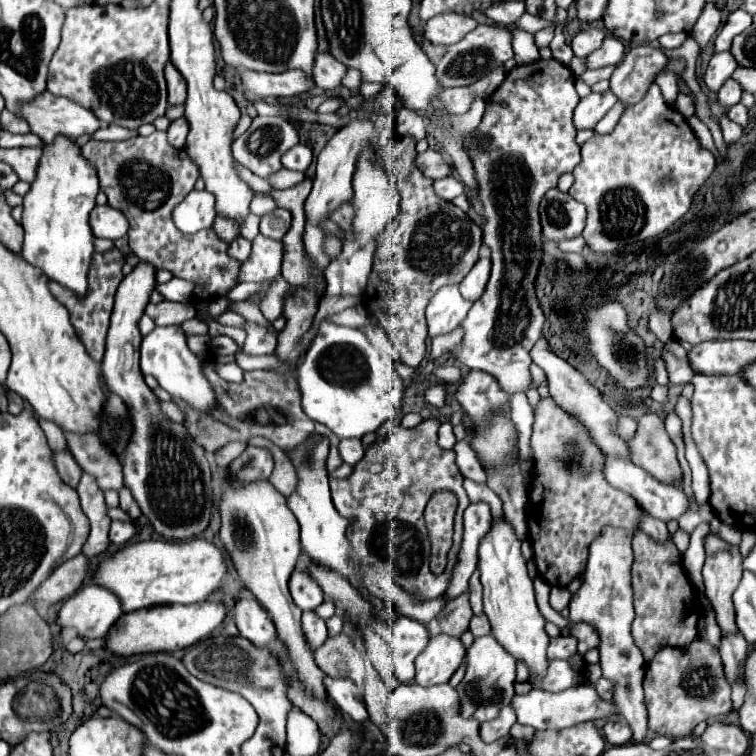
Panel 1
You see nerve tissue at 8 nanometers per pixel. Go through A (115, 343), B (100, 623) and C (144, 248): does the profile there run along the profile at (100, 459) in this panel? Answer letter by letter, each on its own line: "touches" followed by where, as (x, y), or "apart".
A: touches (122, 471)
B: apart
C: apart

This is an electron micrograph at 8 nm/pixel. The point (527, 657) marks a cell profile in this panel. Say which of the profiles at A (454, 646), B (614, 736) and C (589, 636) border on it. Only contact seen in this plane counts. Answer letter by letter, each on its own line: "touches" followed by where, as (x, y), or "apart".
A: apart
B: apart
C: apart

